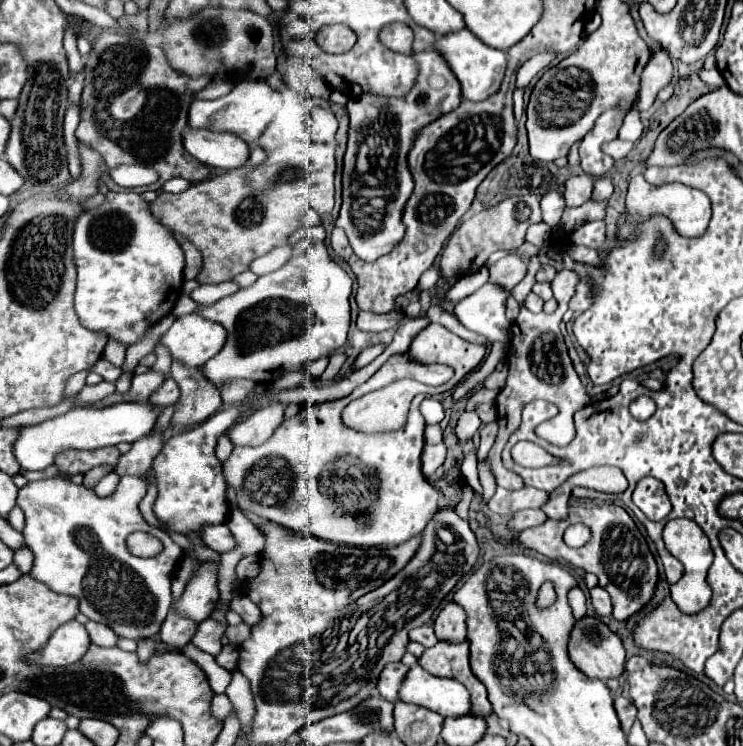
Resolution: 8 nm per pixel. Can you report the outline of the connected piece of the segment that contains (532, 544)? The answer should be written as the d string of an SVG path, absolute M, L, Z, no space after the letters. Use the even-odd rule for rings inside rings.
M606 503L602 507L570 507L570 515L562 521L548 519L546 523L526 529L520 533L522 545L550 557L550 559L564 559L574 567L580 567L584 571L594 573L600 579L600 585L610 593L612 597L612 607L614 607L614 619L626 621L628 617L636 615L638 611L644 609L644 605L650 603L656 591L658 583L658 567L654 561L652 551L648 549L648 543L632 517L618 505ZM574 523L584 523L592 529L592 539L588 545L582 549L572 549L564 545L564 529L574 525Z

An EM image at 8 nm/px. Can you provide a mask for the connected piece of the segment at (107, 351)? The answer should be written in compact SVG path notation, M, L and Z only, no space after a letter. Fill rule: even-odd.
M108 340L103 352L103 357L116 367L121 367L125 361L127 347L114 341Z

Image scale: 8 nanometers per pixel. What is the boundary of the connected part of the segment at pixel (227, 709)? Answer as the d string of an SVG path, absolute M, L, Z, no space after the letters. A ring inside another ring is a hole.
M214 695L212 699L212 715L218 719L218 721L226 721L232 713L232 703L226 695Z

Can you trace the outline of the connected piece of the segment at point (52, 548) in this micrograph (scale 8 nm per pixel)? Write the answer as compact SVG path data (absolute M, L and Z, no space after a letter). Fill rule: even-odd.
M126 475L120 479L120 487L116 489L116 493L102 499L84 485L76 485L68 479L54 477L28 483L18 493L18 507L24 511L26 517L26 527L22 535L26 539L26 545L34 553L34 563L36 563L30 575L46 583L52 591L60 595L76 597L80 601L80 611L88 619L96 623L106 623L118 637L136 641L158 635L172 605L172 593L170 593L172 571L176 569L180 555L184 555L184 551L170 539L170 535L164 529L148 525L140 515L138 503L146 495L146 487L148 479ZM134 531L148 531L150 535L158 537L164 545L162 553L152 559L130 555L130 551L126 549L126 537Z

